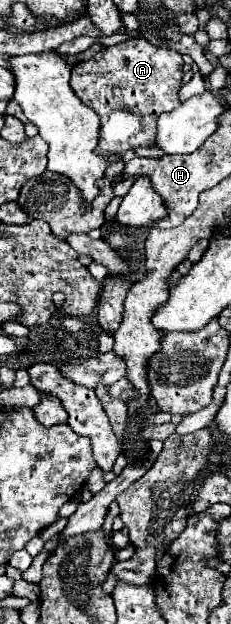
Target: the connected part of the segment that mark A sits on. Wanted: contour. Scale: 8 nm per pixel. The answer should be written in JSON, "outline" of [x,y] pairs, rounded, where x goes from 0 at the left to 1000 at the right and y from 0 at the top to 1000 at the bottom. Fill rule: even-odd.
{"outline":[[[589,59],[468,75],[312,107],[303,139],[355,165],[398,171],[433,188],[424,242],[537,248],[554,239],[658,232],[684,184],[788,168],[771,155],[788,104],[788,88],[771,82],[675,75],[623,59]]]}

